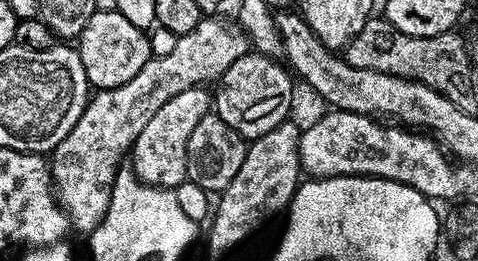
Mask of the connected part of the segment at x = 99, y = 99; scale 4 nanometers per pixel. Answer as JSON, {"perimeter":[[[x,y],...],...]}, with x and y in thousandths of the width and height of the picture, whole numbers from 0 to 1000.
{"perimeter":[[[421,65],[406,123],[370,142],[356,215],[312,222],[291,299],[264,307],[264,322],[236,345],[201,345],[182,379],[155,510],[138,521],[138,536],[117,544],[105,590],[109,705],[126,785],[142,812],[153,885],[190,889],[209,862],[230,797],[234,713],[253,632],[249,621],[257,605],[262,617],[297,490],[314,475],[322,429],[331,429],[347,383],[364,383],[372,352],[389,352],[435,314],[450,318],[473,261],[481,261],[490,238],[490,153],[485,126],[469,123],[471,96],[458,65]]]}

